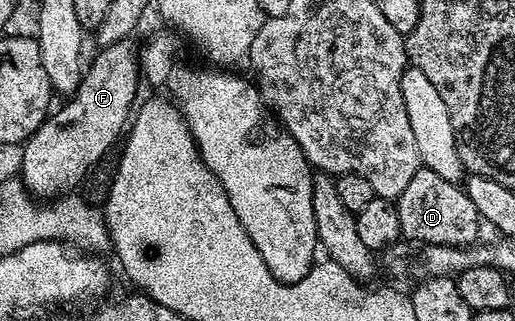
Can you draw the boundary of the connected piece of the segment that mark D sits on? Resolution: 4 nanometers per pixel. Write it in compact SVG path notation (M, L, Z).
M420 168L408 188L396 199L402 238L428 246L472 246L479 241L480 219L476 204L459 183L444 180L436 172Z

